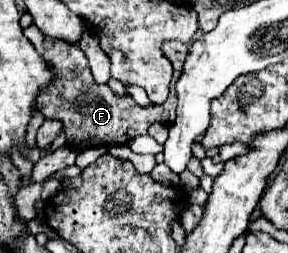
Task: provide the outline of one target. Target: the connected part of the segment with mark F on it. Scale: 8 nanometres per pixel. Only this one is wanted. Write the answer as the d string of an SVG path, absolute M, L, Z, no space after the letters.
M32 24L28 26L28 40L32 46L50 62L50 66L56 70L56 82L60 86L68 88L48 88L44 96L40 96L38 110L46 118L58 118L66 126L66 138L68 146L74 150L86 150L92 146L118 146L118 144L128 144L132 138L146 134L150 124L162 122L162 124L172 124L176 119L177 94L175 84L184 66L184 58L188 56L188 48L182 42L166 42L164 54L174 67L172 82L170 83L170 94L164 104L142 108L138 106L130 96L116 96L110 86L98 86L94 82L94 76L88 66L86 54L78 46L68 46L66 42L56 42L54 38L44 38L40 30Z

